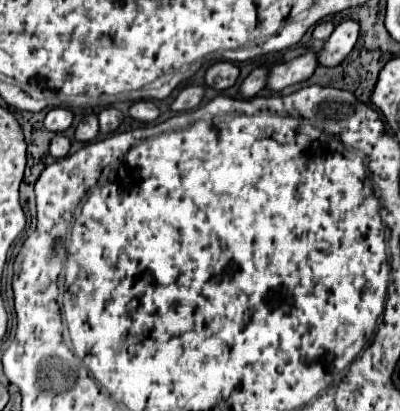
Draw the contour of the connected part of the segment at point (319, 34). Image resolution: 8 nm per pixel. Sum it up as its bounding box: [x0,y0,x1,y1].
[313,21,333,41]

